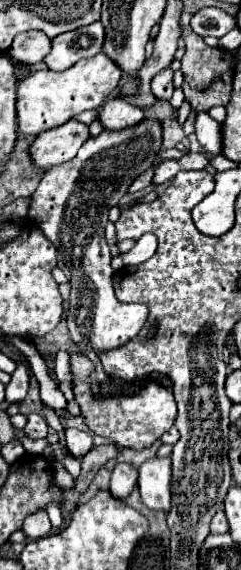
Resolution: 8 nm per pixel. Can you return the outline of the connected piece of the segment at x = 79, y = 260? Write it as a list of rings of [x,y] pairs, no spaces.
[[[149,119],[141,123],[141,127],[133,127],[129,131],[103,131],[99,137],[87,139],[71,161],[55,165],[49,171],[45,171],[37,191],[31,195],[29,221],[41,227],[45,237],[57,247],[57,251],[63,257],[63,263],[71,271],[71,299],[67,323],[73,343],[89,345],[91,349],[113,349],[133,339],[147,321],[145,305],[121,303],[113,293],[111,251],[109,245],[105,243],[105,225],[107,225],[107,211],[119,203],[119,199],[127,193],[133,179],[153,165],[153,161],[159,155],[159,147],[161,147],[161,125]]]

